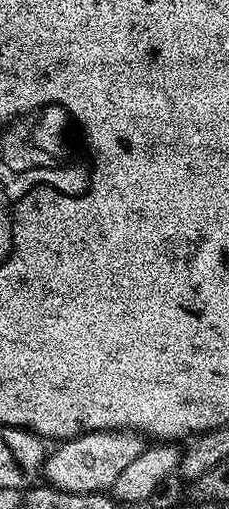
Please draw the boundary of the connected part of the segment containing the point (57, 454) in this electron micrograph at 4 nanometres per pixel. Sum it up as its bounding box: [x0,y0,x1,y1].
[42,429,146,493]

